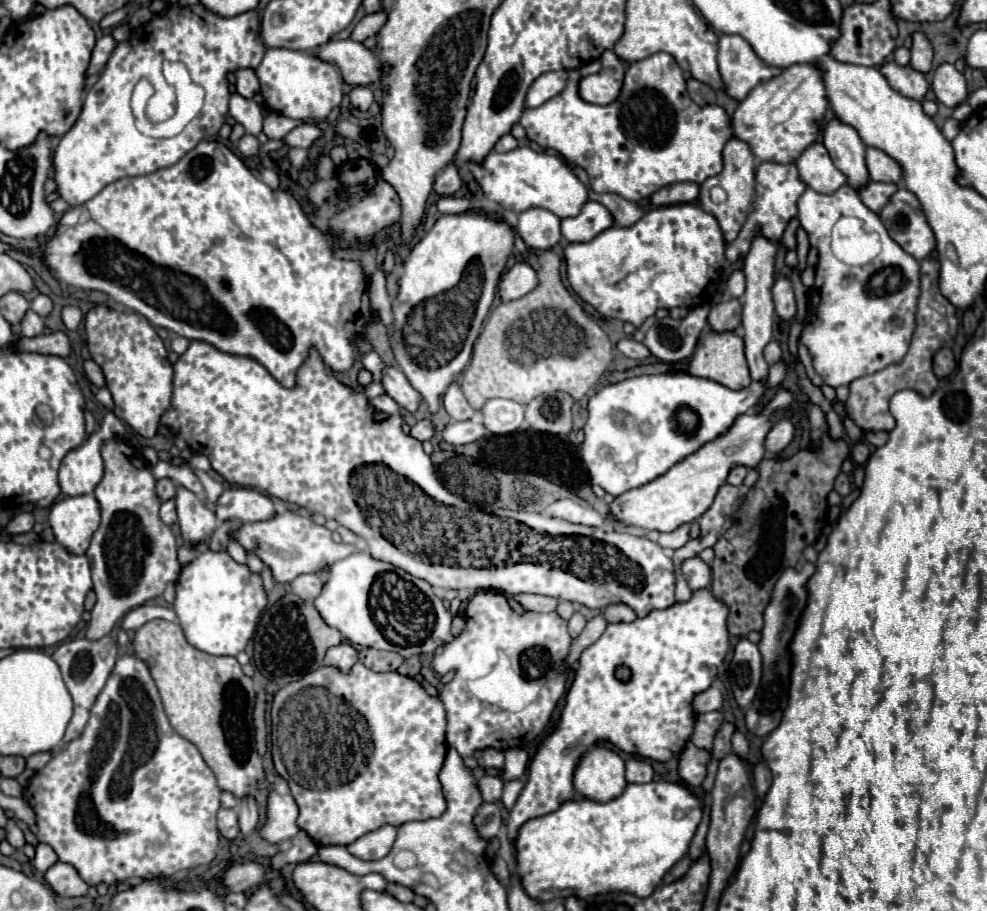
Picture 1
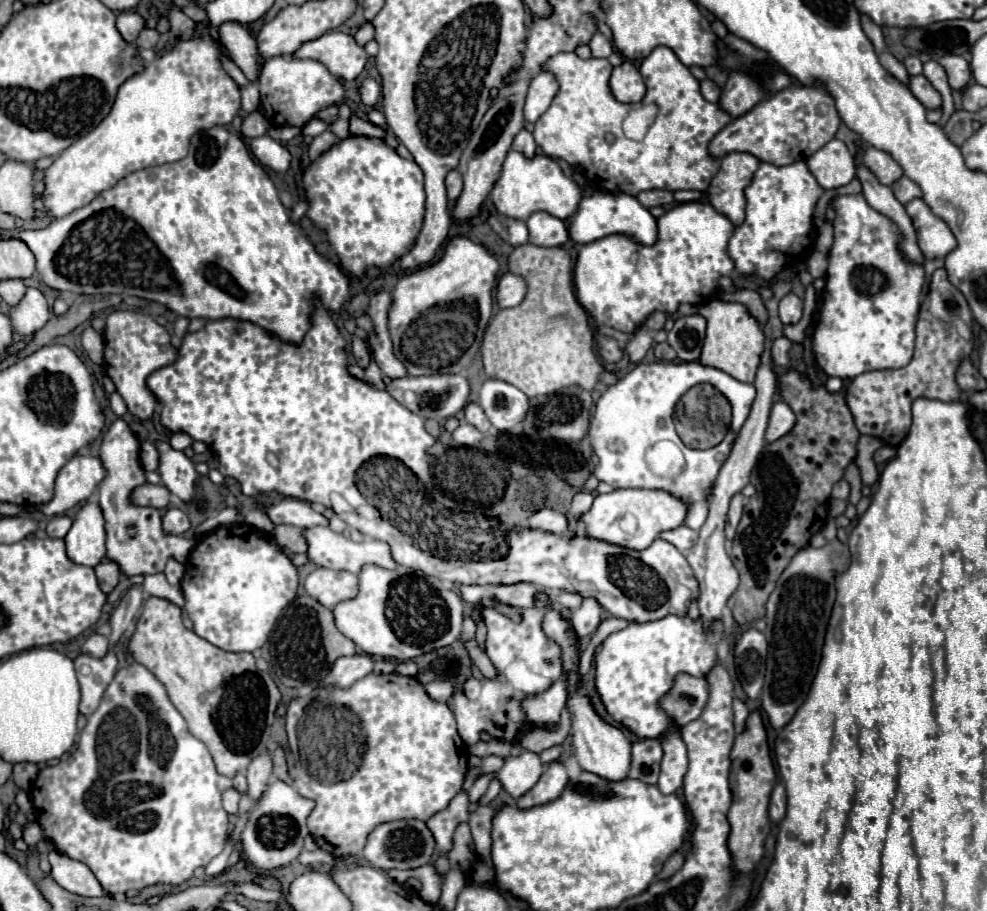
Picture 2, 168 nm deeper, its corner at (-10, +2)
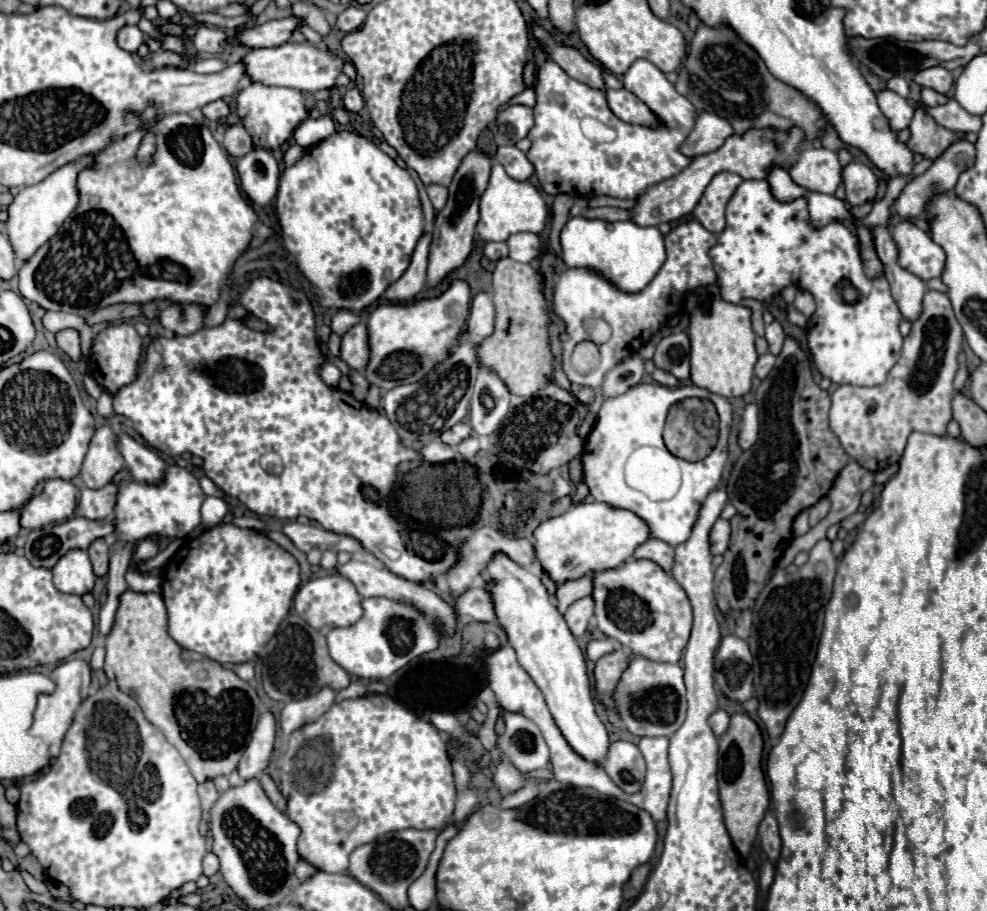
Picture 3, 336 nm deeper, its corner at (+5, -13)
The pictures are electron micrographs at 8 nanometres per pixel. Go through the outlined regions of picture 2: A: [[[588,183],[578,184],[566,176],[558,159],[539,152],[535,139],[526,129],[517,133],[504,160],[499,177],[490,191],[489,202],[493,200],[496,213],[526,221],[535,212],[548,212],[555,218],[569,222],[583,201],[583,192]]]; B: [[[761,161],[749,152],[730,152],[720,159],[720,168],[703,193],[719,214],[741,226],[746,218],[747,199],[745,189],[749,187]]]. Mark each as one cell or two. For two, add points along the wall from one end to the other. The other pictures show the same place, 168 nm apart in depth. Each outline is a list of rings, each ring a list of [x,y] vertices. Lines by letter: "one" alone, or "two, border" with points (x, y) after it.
A: two, border (511, 149), (520, 151), (526, 156), (532, 156), (538, 152)
B: one

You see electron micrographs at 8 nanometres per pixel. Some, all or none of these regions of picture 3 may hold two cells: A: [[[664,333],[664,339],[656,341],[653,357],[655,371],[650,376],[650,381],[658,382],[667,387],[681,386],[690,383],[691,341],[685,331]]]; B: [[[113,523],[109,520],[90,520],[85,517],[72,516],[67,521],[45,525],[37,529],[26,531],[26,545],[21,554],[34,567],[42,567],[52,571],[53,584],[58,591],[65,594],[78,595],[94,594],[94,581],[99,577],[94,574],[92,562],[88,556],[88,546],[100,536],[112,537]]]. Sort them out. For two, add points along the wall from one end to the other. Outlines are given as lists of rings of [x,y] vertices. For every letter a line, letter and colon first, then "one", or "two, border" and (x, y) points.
A: two, border (656, 368), (667, 370), (681, 383)
B: two, border (86, 550), (79, 548), (69, 550), (51, 570)

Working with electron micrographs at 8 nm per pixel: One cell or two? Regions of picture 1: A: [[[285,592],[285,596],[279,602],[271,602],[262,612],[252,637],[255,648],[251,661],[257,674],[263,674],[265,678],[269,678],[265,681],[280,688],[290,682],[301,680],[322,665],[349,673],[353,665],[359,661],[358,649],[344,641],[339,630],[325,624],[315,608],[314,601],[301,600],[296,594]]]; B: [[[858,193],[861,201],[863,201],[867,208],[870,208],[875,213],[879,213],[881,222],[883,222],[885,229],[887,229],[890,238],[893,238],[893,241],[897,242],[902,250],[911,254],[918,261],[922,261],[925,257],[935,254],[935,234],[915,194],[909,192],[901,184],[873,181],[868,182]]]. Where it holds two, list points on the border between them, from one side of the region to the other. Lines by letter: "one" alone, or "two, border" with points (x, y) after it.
A: two, border (343, 640), (341, 643), (333, 645), (325, 653), (323, 656), (324, 664)
B: two, border (900, 185), (889, 199), (878, 212)

